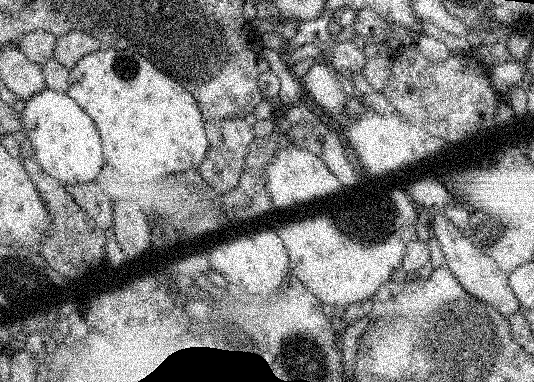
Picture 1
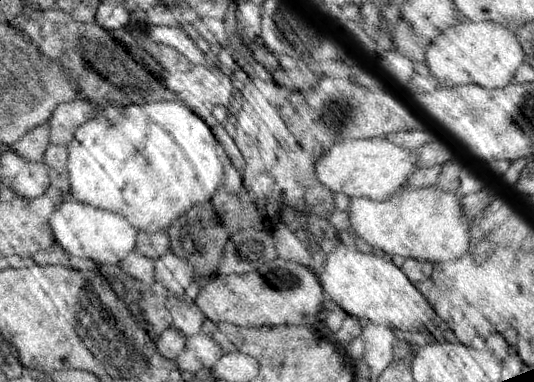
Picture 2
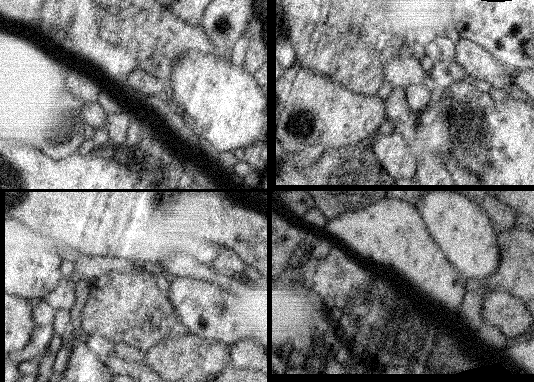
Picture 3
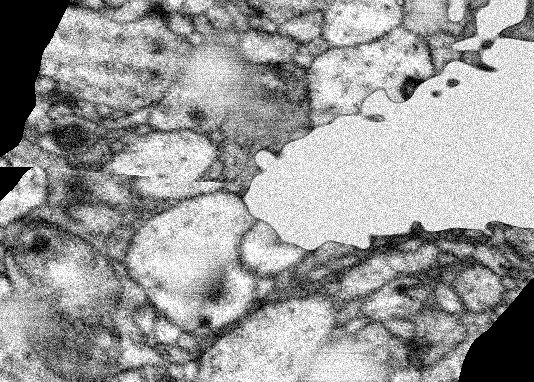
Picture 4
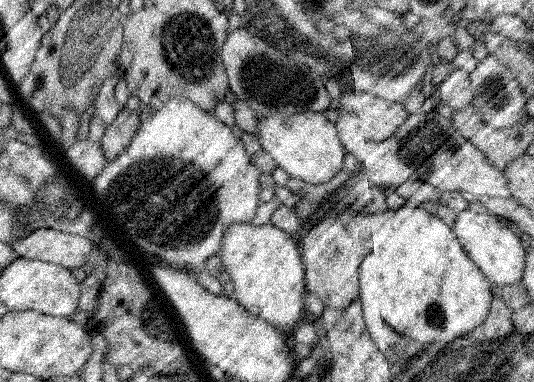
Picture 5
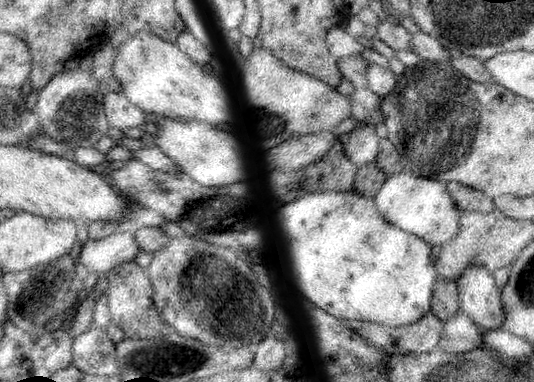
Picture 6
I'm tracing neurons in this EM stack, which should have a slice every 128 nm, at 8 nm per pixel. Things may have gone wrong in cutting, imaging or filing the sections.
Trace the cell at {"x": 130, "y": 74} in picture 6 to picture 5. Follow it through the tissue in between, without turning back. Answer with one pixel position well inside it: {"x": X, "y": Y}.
{"x": 179, "y": 186}

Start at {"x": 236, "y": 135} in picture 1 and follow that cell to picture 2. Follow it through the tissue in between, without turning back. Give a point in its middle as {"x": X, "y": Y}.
{"x": 234, "y": 166}

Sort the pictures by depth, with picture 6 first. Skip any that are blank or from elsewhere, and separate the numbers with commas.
6, 2, 3, 4, 1, 5

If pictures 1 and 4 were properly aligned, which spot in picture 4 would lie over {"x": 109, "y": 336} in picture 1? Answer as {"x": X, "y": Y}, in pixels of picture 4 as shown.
{"x": 121, "y": 15}

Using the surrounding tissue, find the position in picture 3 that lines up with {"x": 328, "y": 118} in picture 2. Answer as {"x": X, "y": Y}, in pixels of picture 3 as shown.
{"x": 218, "y": 214}

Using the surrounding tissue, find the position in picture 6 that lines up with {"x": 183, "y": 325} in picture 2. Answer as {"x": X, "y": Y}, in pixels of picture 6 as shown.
{"x": 379, "y": 101}

